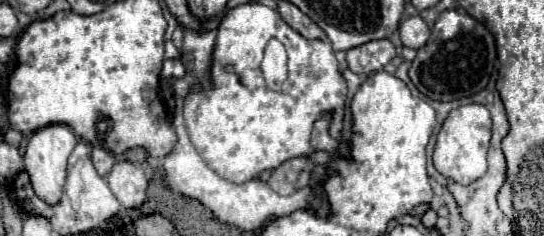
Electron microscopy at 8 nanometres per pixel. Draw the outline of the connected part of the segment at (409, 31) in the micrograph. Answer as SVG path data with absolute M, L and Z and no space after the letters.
M411 16L405 22L401 22L399 32L401 32L401 42L407 48L415 48L415 50L421 48L429 38L429 26L421 16Z

